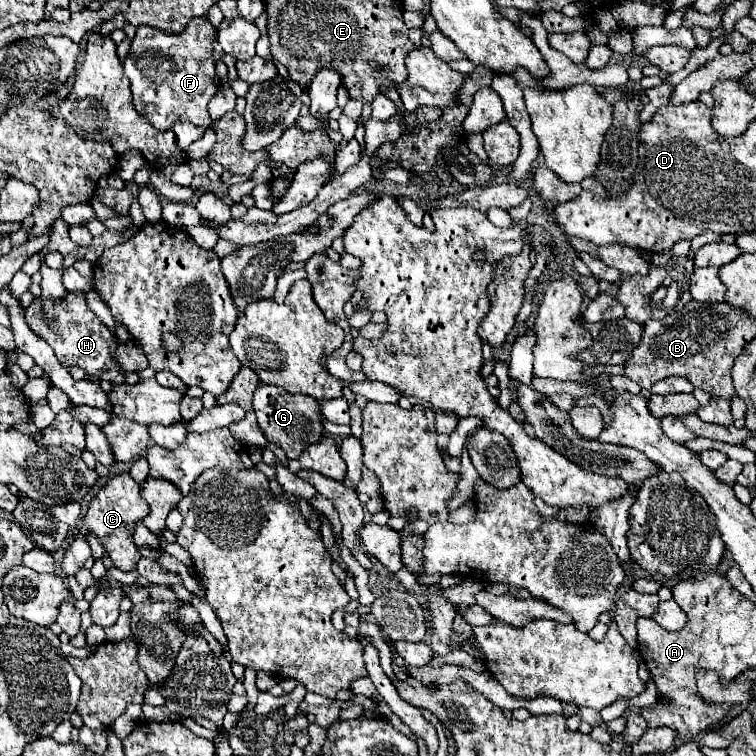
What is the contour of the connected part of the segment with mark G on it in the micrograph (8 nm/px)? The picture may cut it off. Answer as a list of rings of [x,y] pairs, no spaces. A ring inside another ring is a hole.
[[[258,384],[254,390],[254,412],[262,434],[268,438],[268,442],[278,444],[290,460],[296,460],[310,444],[320,442],[324,436],[320,406],[310,396],[292,396],[278,386]]]

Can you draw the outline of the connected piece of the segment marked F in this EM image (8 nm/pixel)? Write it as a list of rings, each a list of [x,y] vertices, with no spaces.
[[[192,18],[186,30],[178,36],[164,34],[150,26],[136,28],[136,36],[124,60],[124,74],[132,82],[134,108],[156,130],[170,130],[178,120],[192,122],[200,128],[208,128],[212,124],[208,102],[220,90],[216,62],[212,56],[212,44],[218,38],[216,34],[218,30],[214,24],[204,18]]]

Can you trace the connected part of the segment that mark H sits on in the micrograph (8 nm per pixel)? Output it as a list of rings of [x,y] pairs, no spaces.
[[[72,292],[64,300],[42,300],[34,298],[30,306],[24,308],[24,318],[42,340],[50,344],[60,364],[70,370],[72,366],[82,368],[90,376],[104,378],[112,384],[122,384],[128,372],[140,372],[148,366],[144,350],[138,342],[122,342],[116,334],[100,322],[100,318],[88,308],[84,292]]]

